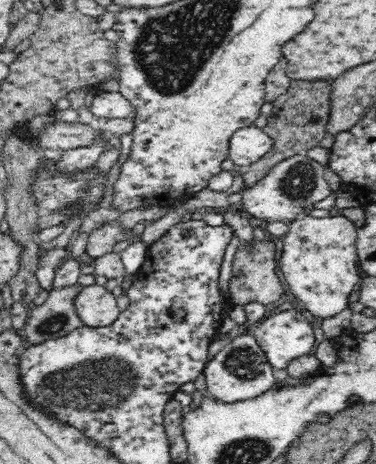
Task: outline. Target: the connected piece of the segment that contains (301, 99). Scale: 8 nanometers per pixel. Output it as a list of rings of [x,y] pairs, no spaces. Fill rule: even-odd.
[[[292,80],[290,87],[272,102],[273,109],[267,116],[267,125],[263,129],[274,138],[274,147],[264,159],[243,170],[243,191],[256,187],[279,161],[312,149],[321,141],[327,132],[326,124],[328,123],[330,109],[329,99],[327,99],[329,89],[330,81],[328,80]]]

